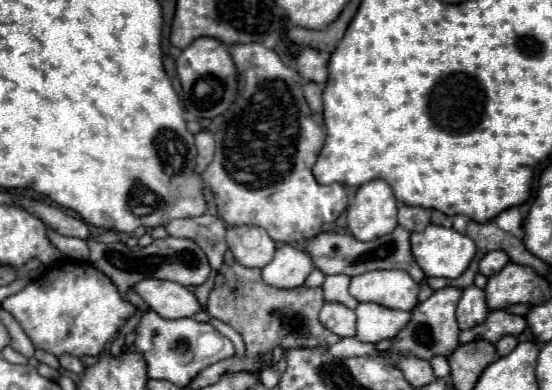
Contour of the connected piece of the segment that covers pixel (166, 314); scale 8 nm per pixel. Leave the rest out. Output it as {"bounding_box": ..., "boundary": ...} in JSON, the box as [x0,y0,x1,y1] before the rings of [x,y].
{"bounding_box":[132,279,202,319],"boundary":[[[146,279],[146,281],[138,281],[132,287],[132,291],[136,291],[148,303],[148,307],[164,319],[192,317],[196,311],[202,309],[194,293],[174,281]]]}

